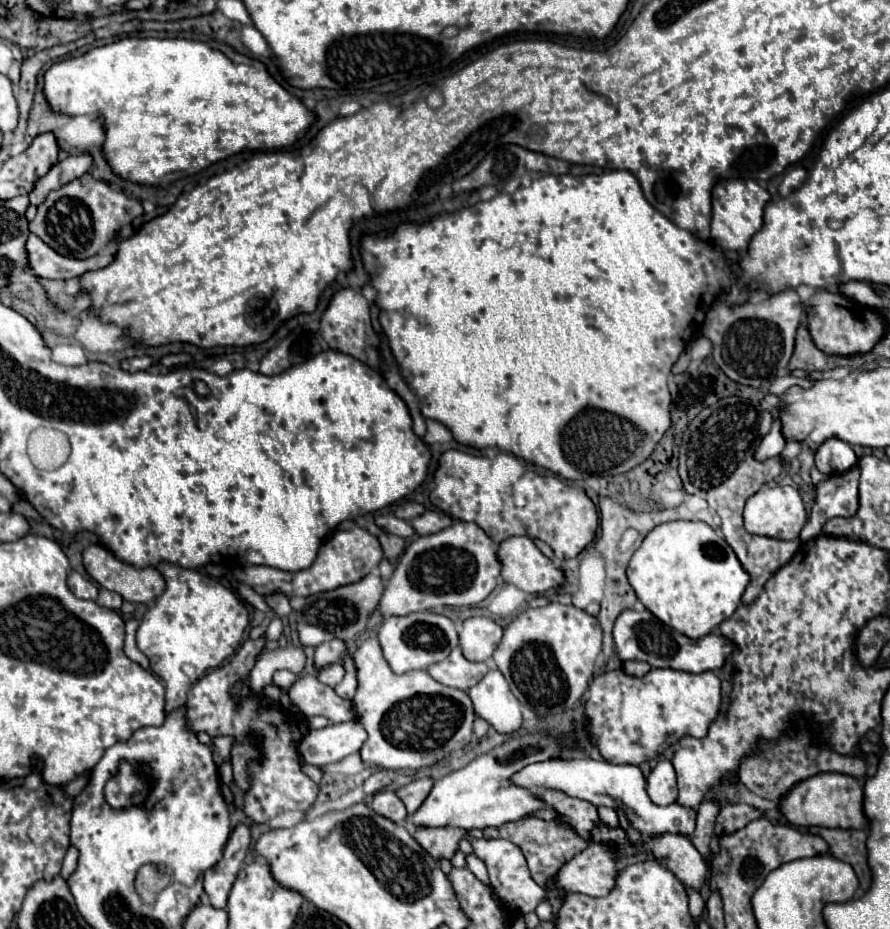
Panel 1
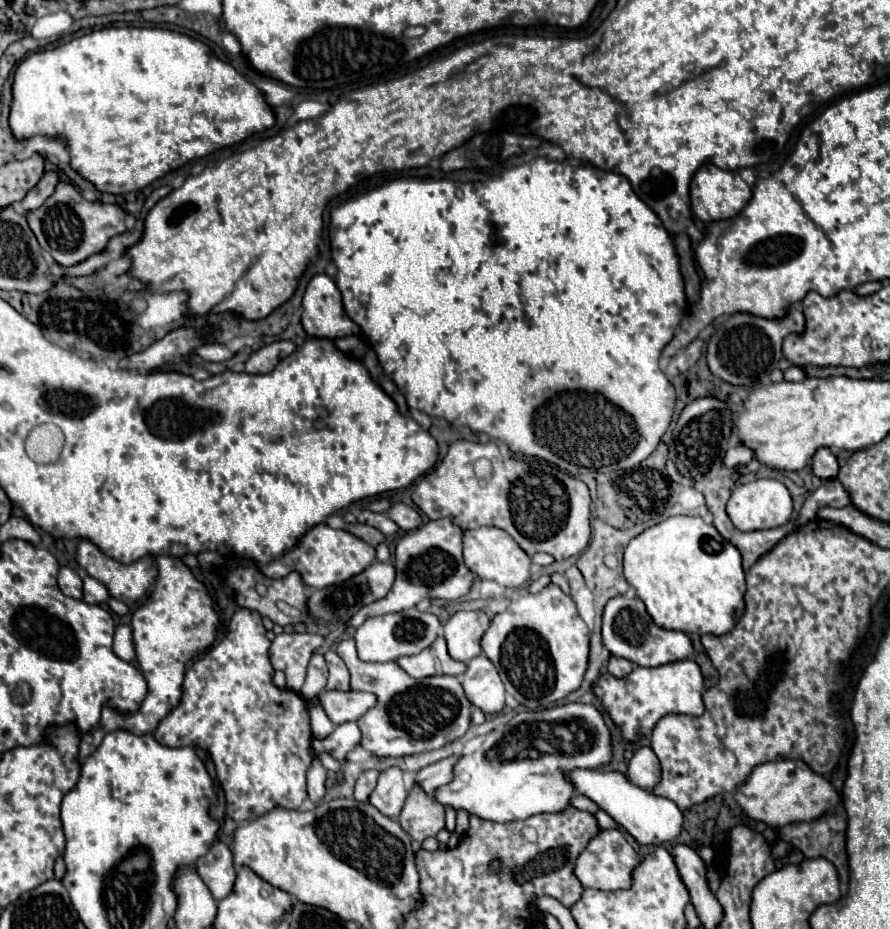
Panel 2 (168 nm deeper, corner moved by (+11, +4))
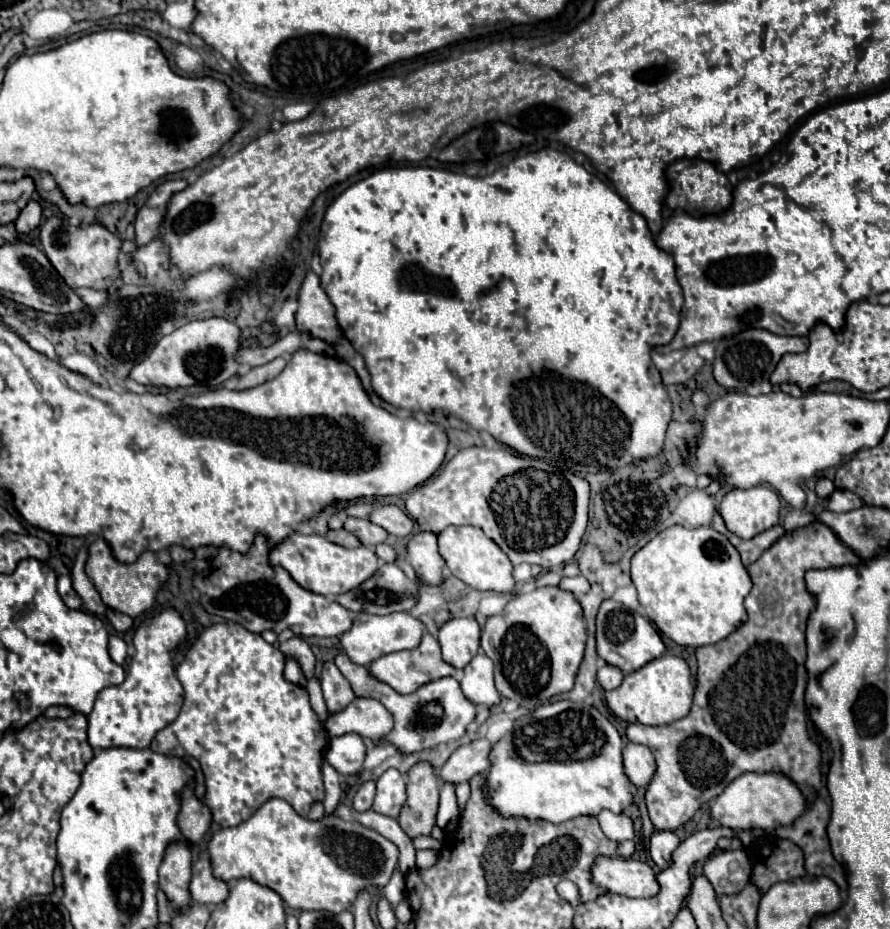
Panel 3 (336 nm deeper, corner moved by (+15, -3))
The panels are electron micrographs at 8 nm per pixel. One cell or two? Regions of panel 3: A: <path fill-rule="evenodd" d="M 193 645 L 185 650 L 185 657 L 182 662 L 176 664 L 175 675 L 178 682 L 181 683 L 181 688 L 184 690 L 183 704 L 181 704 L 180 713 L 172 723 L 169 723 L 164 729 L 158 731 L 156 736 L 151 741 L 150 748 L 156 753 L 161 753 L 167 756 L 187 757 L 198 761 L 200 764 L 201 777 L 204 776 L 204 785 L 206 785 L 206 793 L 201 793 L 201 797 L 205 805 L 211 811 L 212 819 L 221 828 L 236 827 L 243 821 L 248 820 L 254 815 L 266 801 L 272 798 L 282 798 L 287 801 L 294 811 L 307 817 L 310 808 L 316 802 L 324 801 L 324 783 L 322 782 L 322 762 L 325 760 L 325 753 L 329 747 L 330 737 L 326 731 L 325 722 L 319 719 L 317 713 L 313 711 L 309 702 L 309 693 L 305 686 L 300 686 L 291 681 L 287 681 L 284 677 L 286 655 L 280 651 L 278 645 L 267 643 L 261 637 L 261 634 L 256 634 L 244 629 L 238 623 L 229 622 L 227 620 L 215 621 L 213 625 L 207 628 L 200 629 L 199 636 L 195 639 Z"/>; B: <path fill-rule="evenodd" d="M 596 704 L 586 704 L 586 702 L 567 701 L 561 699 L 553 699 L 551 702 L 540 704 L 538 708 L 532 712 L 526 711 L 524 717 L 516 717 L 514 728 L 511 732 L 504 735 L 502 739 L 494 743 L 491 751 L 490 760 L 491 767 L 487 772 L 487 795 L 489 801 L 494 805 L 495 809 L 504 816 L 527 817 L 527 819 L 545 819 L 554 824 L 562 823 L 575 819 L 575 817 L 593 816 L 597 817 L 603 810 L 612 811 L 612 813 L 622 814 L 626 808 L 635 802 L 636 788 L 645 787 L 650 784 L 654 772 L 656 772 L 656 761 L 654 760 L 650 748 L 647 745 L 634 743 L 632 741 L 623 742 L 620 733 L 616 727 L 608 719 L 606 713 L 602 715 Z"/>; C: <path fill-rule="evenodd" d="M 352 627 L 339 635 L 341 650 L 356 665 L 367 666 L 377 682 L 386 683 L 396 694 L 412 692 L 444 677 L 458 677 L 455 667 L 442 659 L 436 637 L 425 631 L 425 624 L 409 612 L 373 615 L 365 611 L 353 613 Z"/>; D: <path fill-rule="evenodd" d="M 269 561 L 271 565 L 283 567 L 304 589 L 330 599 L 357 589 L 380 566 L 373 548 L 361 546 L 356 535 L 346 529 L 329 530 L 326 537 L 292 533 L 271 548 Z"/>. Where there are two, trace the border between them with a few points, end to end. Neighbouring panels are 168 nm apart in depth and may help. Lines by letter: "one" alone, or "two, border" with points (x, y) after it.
A: one
B: two, border (625, 742), (622, 747), (622, 765), (627, 778), (635, 788)
C: two, border (425, 631), (416, 646), (382, 654), (367, 666)
D: two, border (325, 538), (342, 546), (361, 546)

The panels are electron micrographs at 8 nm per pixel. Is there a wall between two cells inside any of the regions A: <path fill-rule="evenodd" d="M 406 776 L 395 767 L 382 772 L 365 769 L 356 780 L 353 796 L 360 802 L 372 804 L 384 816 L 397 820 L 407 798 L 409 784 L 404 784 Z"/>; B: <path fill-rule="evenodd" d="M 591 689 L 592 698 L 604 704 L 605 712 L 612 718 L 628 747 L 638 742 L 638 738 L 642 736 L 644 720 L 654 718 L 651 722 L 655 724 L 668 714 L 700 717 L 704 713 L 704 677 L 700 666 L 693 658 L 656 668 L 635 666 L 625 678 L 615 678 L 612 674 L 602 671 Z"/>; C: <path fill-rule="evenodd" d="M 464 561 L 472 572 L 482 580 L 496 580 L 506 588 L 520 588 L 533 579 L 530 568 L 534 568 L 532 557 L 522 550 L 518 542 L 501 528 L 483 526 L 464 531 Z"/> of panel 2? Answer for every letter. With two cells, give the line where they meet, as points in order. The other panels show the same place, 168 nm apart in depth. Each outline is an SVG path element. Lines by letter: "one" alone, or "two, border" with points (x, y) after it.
A: two, border (379, 772), (376, 785), (370, 792), (367, 801)
B: one
C: one

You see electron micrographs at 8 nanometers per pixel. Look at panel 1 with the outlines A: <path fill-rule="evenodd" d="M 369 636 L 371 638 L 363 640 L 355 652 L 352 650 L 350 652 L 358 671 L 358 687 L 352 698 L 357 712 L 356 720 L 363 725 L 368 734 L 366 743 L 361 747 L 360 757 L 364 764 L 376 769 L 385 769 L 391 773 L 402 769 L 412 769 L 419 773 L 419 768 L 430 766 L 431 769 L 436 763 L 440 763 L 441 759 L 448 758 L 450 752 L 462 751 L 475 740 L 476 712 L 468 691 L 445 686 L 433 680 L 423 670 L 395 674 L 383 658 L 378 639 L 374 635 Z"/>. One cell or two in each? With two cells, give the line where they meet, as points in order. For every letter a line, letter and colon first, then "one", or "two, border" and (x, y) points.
A: one

